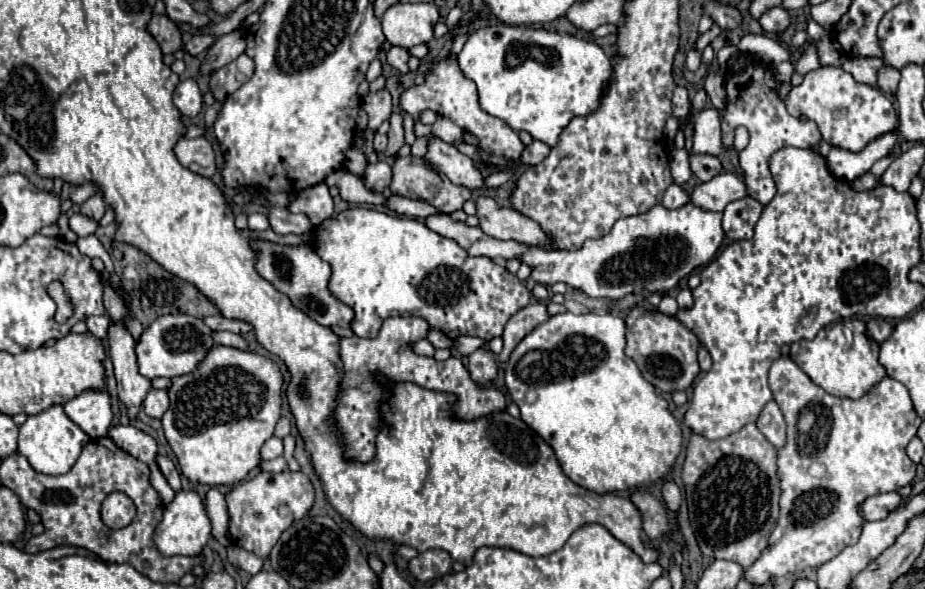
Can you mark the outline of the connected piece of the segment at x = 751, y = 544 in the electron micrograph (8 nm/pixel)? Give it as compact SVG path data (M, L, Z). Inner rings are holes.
M746 424L740 432L728 436L728 438L720 438L720 440L708 440L700 434L690 436L688 440L688 448L686 448L686 462L682 468L682 482L684 482L684 490L686 490L686 502L688 502L688 512L690 512L690 526L694 528L696 540L700 544L700 550L704 556L708 558L724 558L724 560L732 560L742 564L744 568L750 568L760 554L768 548L768 536L770 532L776 528L778 524L778 516L780 516L780 494L782 494L782 486L780 486L780 476L778 476L778 450L766 440L766 436L756 428L756 424Z

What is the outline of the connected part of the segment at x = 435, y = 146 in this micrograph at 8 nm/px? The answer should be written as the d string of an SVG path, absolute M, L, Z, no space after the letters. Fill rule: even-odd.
M434 138L430 142L426 160L430 160L440 172L444 172L454 184L470 188L470 190L478 190L484 188L484 174L480 172L478 164L460 154L452 144L442 142L440 138Z

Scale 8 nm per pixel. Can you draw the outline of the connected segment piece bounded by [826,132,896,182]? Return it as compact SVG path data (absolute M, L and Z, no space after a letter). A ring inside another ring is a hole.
M888 132L884 136L880 136L878 140L870 142L862 152L850 152L850 150L842 150L842 148L834 148L830 150L826 162L830 172L846 182L852 182L860 176L864 176L866 172L870 172L872 164L876 160L880 160L882 156L890 154L896 146L896 134Z

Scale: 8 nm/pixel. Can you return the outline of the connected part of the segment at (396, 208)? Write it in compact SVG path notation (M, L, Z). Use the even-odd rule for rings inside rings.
M390 196L384 206L396 214L402 216L410 216L410 218L426 218L430 214L436 214L438 210L422 200L412 200L412 198L404 198L404 196Z

